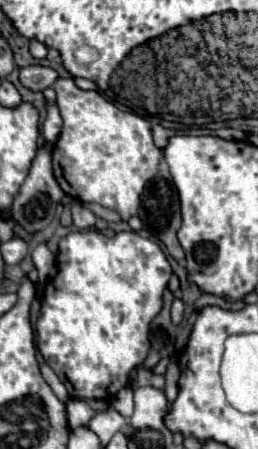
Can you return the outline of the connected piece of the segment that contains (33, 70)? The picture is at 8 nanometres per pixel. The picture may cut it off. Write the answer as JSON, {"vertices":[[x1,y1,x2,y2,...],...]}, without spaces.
{"vertices":[[29,65,19,69,19,81,31,91,45,91,59,79,57,71,43,65]]}

